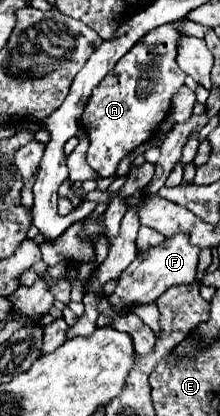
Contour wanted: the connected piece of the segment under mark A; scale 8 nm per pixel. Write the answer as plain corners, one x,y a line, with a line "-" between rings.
165,23
163,27
149,31
119,59
119,63
91,93
81,117
81,125
89,135
87,163
101,177
115,175
119,161
135,147
149,141
167,119
171,97
183,87
187,77
187,73
177,65
181,37
183,33
175,27
175,23

